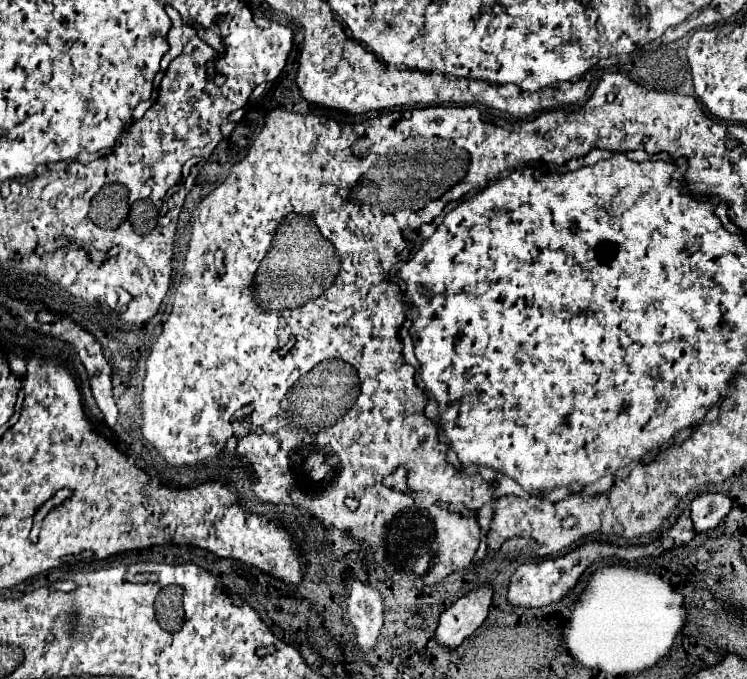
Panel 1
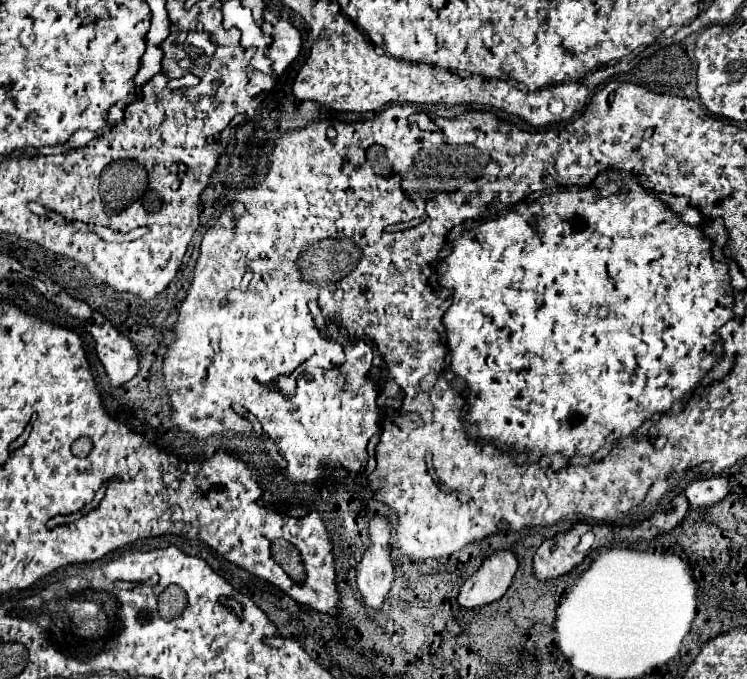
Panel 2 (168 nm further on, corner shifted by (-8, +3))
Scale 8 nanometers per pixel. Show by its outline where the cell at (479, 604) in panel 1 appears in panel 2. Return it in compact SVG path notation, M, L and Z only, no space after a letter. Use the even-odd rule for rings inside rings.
M500 550L490 554L482 562L478 572L464 582L458 596L460 608L474 608L496 602L500 596L506 594L516 570L518 558L514 552Z

